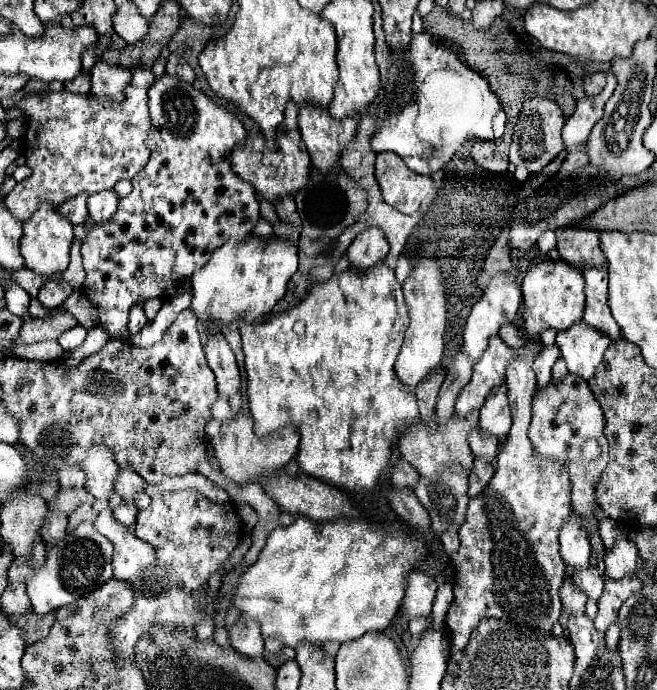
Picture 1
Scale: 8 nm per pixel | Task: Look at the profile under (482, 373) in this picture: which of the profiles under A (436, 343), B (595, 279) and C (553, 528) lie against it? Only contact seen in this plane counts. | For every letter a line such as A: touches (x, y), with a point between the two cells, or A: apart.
A: apart
B: apart
C: touches (511, 353)

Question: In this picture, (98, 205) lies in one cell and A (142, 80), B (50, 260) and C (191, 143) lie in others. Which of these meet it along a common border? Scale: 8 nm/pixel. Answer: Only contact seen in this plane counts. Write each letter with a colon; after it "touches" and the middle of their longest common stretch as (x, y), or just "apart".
A: touches (94, 193)
B: apart
C: touches (112, 215)

